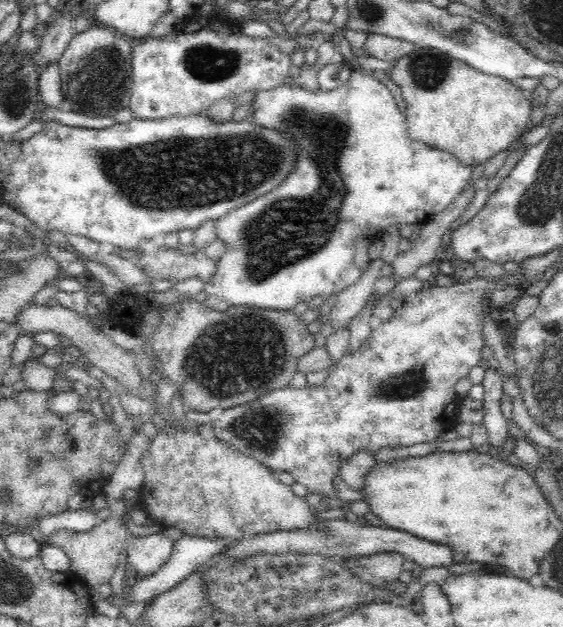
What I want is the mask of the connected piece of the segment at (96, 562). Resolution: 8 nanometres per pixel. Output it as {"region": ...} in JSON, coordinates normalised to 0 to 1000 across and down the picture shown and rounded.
{"region":[[[197,818],[187,820],[187,829],[176,831],[162,845],[133,848],[107,845],[85,858],[85,868],[103,871],[123,888],[123,915],[135,915],[163,939],[185,928],[195,928],[211,904],[213,887],[220,877],[229,848],[218,829]]]}

